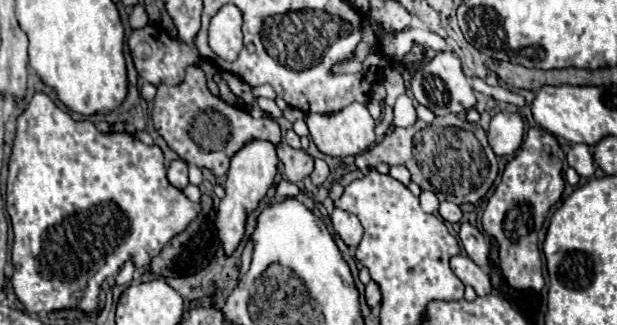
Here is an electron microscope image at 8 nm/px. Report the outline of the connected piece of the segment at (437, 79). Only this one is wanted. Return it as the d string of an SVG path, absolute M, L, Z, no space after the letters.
M452 51L438 53L436 57L428 59L424 65L420 65L412 73L412 87L410 89L416 97L416 101L422 103L424 107L428 107L434 115L448 115L448 113L458 115L458 113L464 113L476 105L476 95L468 83L468 77L462 71L458 55Z

